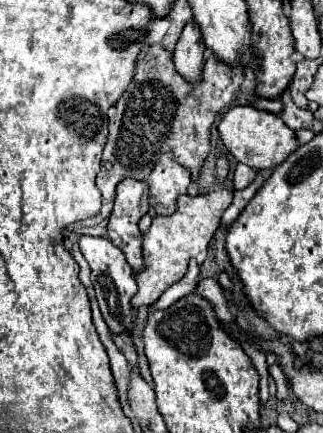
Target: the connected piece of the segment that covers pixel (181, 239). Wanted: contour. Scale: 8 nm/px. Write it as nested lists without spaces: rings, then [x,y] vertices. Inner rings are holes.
[[[216,189],[210,193],[198,195],[198,197],[182,195],[178,199],[178,209],[174,215],[168,215],[168,217],[158,215],[152,219],[152,227],[144,235],[144,243],[142,243],[146,269],[140,271],[138,275],[134,275],[134,279],[138,283],[138,291],[132,297],[134,309],[138,309],[142,305],[152,305],[154,301],[158,301],[160,295],[170,285],[174,285],[176,281],[180,281],[186,275],[190,259],[194,259],[198,265],[202,265],[202,261],[206,259],[206,253],[208,253],[210,239],[214,237],[216,229],[220,227],[222,213],[230,207],[232,197],[234,197],[232,191],[228,191],[228,189]]]

